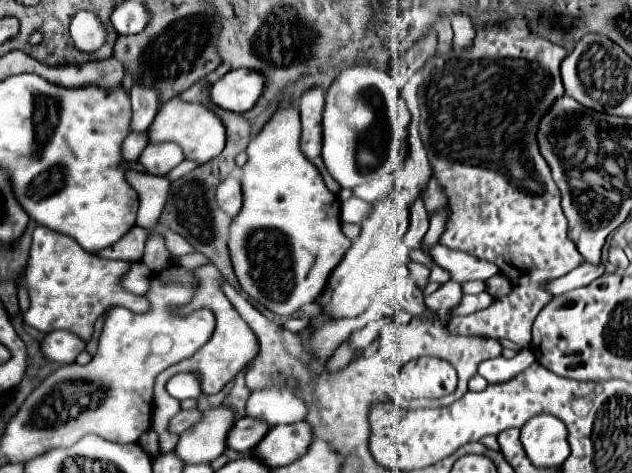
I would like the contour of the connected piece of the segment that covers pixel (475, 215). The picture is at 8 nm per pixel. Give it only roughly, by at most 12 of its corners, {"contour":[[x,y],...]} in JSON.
{"contour":[[520,17],[422,69],[440,243],[514,285],[454,333],[528,347],[582,255],[536,141],[562,47]]}

